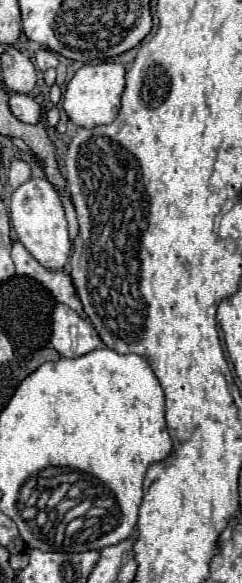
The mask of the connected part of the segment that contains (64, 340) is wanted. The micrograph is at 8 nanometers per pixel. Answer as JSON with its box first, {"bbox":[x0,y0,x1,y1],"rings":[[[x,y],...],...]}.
{"bbox":[53,304,101,358],"rings":[[[57,304],[53,310],[53,348],[65,358],[79,358],[101,346],[101,338],[95,328],[79,318],[75,310],[65,304]]]}

